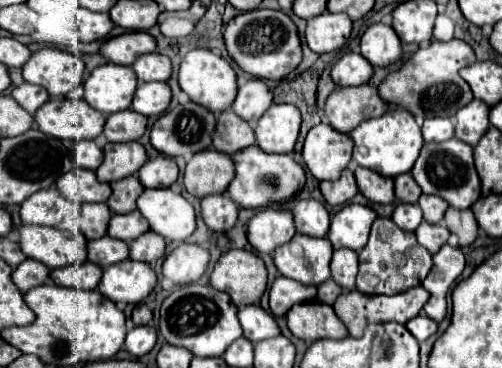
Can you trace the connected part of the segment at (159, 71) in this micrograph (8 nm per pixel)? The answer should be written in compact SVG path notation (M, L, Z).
M148 53L138 57L132 69L140 81L168 81L172 75L170 59L160 53Z

